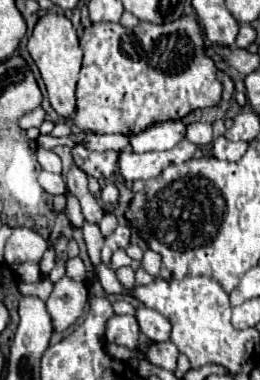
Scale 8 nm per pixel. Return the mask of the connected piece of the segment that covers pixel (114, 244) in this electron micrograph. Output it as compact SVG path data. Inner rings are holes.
M120 224L111 235L105 238L104 244L108 244L114 252L118 249L126 250L130 244L130 236L132 236L132 228L128 224Z

